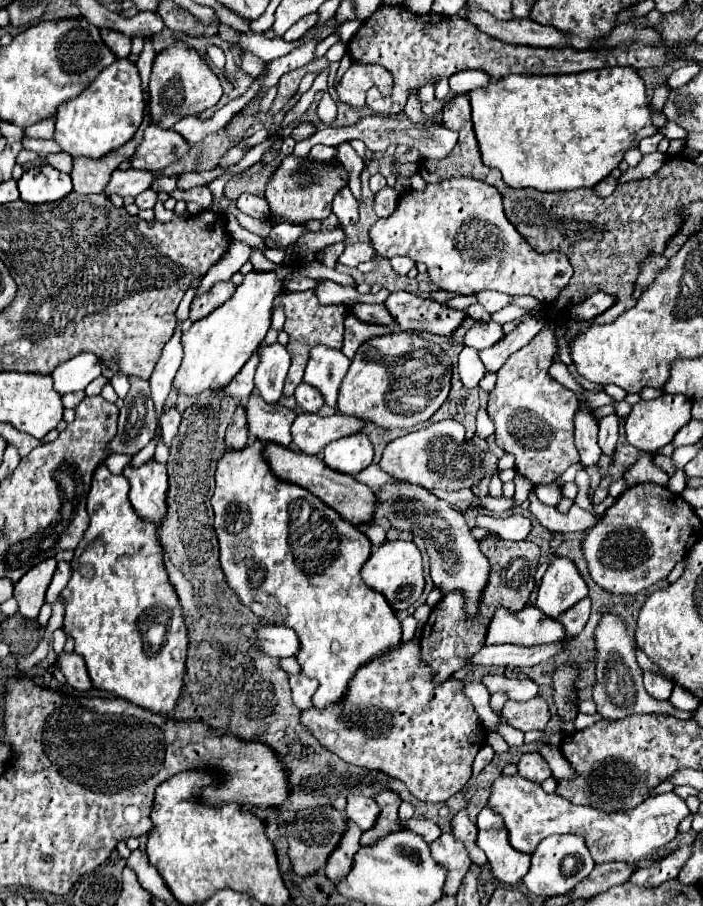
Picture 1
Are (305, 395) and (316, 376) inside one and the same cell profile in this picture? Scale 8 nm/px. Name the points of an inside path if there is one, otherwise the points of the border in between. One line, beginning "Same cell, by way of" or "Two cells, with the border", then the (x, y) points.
Two cells, with the border (302, 383), (307, 383), (317, 388), (317, 390), (319, 390), (319, 392), (321, 392), (321, 394), (323, 395), (324, 404)

